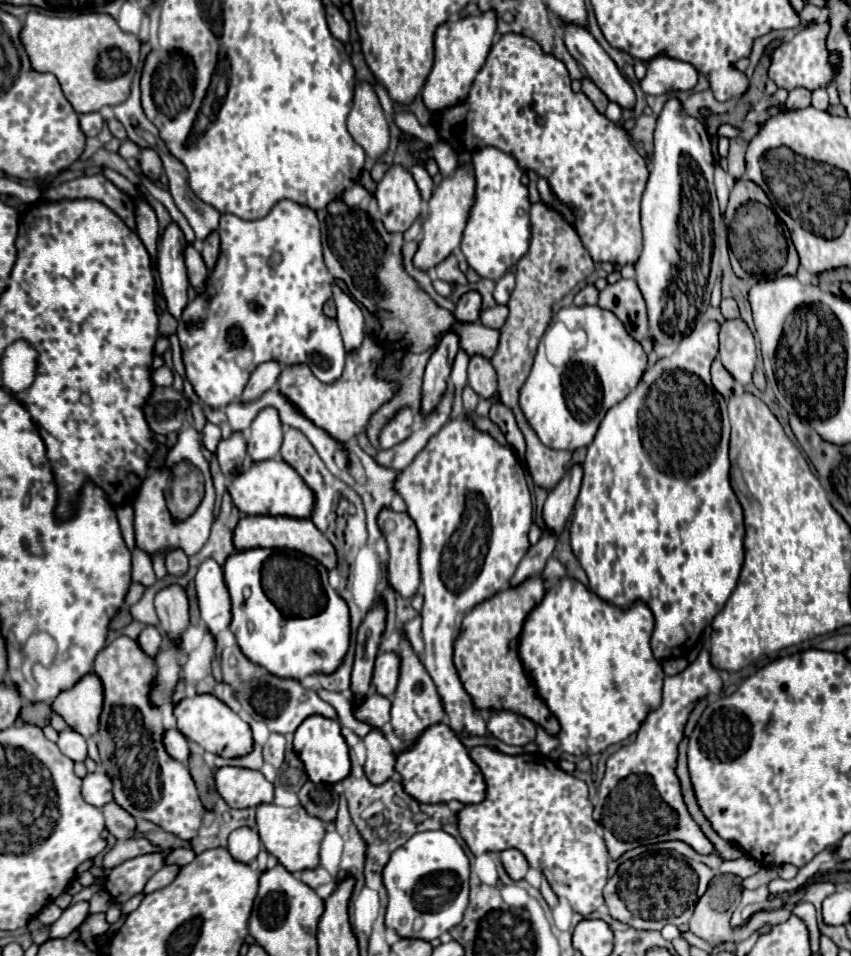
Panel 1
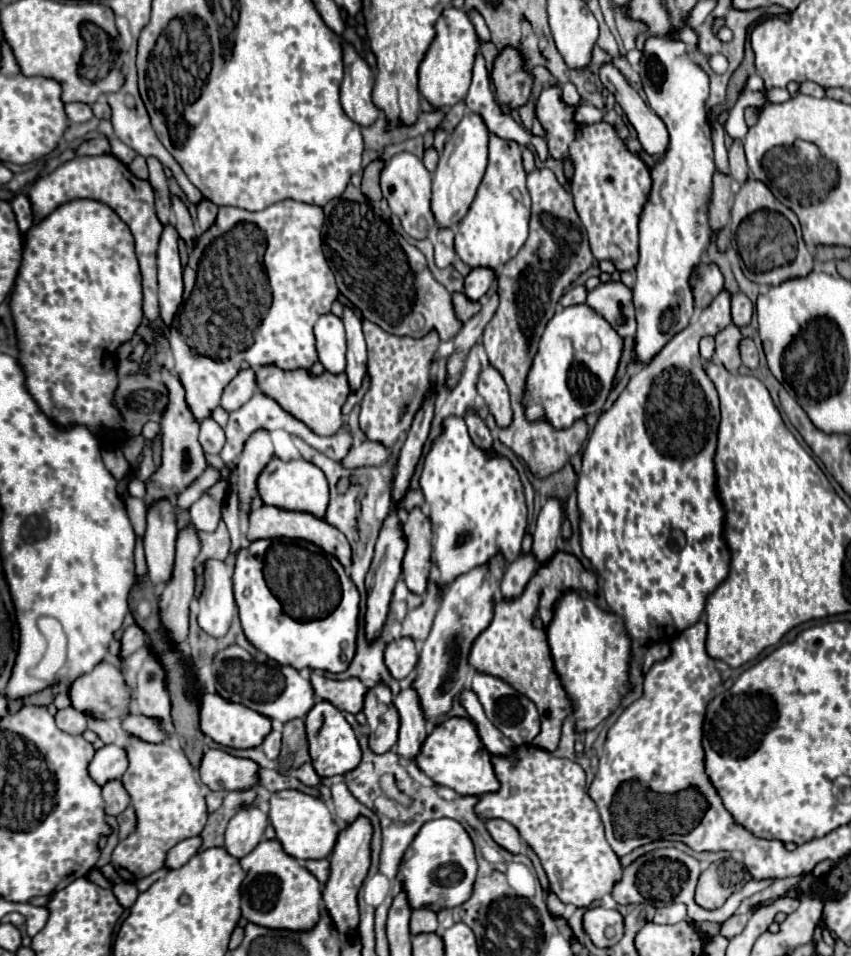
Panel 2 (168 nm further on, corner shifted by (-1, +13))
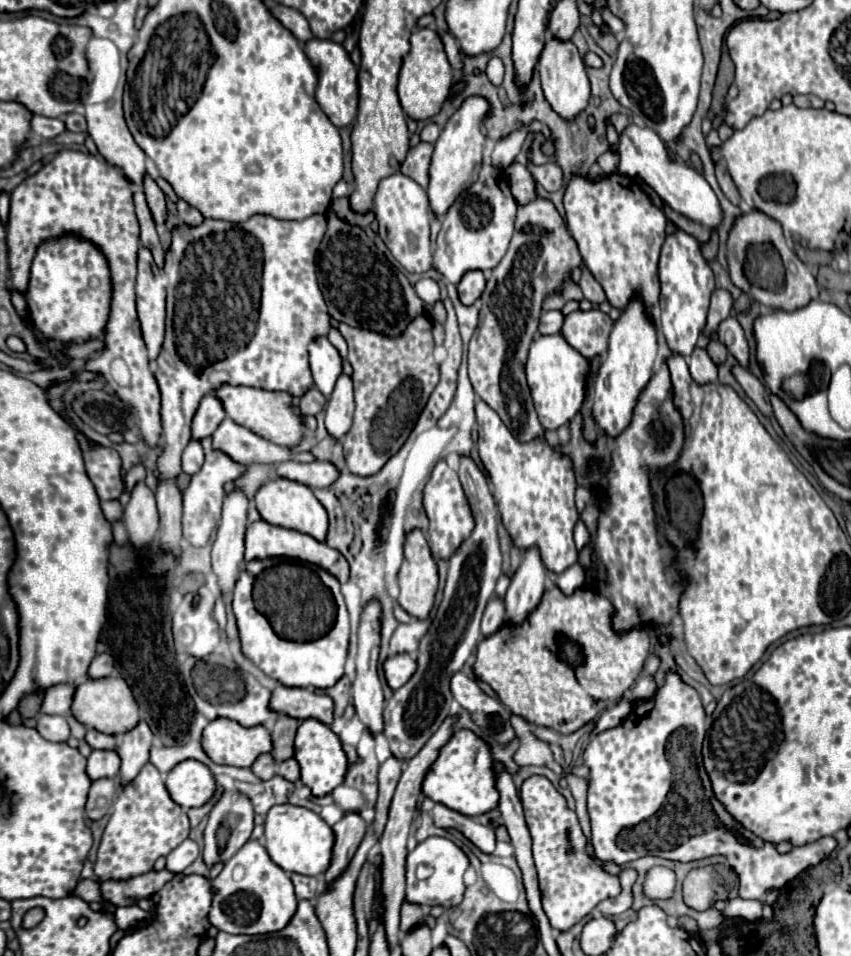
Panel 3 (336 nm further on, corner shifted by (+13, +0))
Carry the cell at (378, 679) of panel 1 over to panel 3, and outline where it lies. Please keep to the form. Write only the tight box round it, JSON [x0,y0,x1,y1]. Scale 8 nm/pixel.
[383,654,415,690]

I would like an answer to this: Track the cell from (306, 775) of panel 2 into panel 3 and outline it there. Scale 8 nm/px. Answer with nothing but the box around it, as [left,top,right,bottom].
[277,758,299,782]

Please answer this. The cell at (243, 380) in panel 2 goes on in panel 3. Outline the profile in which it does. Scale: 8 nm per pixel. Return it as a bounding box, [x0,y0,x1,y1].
[193,394,227,440]

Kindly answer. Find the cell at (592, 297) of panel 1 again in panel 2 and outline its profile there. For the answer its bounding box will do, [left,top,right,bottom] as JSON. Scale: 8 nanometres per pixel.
[561,287,587,307]

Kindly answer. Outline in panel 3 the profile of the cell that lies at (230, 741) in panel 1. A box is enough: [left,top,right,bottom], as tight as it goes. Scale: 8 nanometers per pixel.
[201,718,271,768]

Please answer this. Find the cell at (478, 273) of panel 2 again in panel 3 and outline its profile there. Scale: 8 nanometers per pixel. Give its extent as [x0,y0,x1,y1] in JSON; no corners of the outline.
[457,270,485,306]

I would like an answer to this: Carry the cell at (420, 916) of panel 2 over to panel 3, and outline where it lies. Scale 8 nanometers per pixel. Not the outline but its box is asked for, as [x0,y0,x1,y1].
[401,902,423,932]

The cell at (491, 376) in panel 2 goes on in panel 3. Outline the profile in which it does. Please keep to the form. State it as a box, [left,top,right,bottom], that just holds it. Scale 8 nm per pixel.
[475,400,579,574]

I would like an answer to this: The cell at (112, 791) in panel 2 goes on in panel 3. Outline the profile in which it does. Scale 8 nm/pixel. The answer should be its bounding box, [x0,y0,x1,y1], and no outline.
[85,780,117,820]

